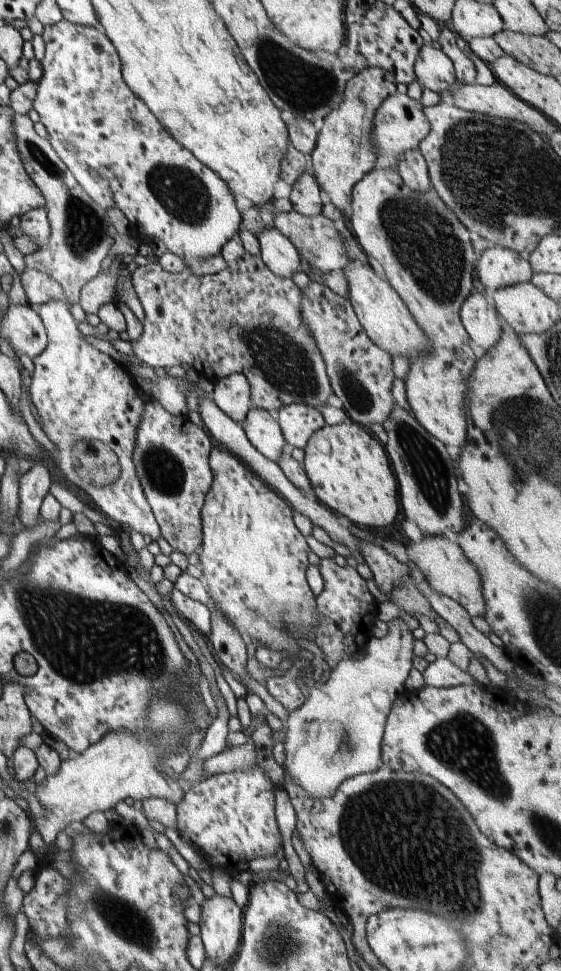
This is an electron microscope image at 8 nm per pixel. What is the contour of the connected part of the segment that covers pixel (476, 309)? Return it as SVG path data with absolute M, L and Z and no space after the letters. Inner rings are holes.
M475 288L462 303L459 315L462 326L478 351L486 351L499 339L501 326L495 306Z

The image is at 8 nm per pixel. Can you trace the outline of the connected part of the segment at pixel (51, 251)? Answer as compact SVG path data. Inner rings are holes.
M28 115L13 116L15 143L24 168L45 198L49 220L48 240L34 254L24 257L25 264L51 276L62 288L70 304L78 304L82 287L90 282L102 268L102 260L114 244L118 233L108 221L106 209L93 200L85 188L68 170L49 139L40 137Z

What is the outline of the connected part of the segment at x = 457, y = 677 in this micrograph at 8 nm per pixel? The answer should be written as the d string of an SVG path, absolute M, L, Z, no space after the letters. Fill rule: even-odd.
M437 657L435 662L428 663L423 678L425 684L431 687L455 687L474 682L466 671L462 671L448 657Z

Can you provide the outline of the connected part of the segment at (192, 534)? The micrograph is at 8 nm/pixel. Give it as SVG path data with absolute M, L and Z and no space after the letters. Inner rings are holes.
M146 398L137 428L134 466L161 535L174 551L187 556L203 541L201 510L213 479L209 465L213 444L206 430L192 423L188 414L173 415L156 399Z

